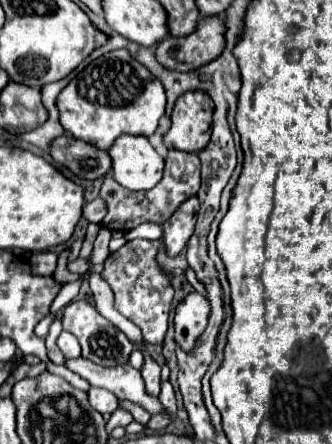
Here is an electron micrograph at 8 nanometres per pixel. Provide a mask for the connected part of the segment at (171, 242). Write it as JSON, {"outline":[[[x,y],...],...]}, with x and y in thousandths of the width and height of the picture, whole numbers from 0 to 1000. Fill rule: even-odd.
{"outline":[[[581,439],[491,502],[491,552],[509,579],[533,579],[557,561],[587,511],[593,471],[599,448]]]}

